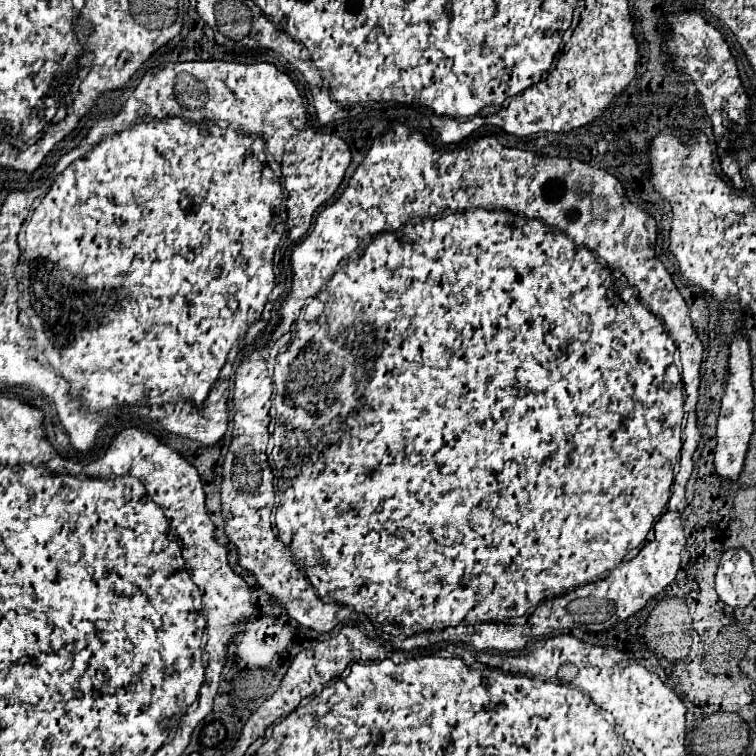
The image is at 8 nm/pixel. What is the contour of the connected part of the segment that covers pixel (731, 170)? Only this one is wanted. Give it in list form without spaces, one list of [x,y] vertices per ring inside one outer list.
[[[723,156],[723,158],[721,158],[721,168],[723,168],[723,172],[733,180],[735,188],[743,188],[743,186],[745,186],[745,182],[741,180],[741,174],[739,174],[739,166],[737,166],[737,162],[735,162],[733,158]]]

